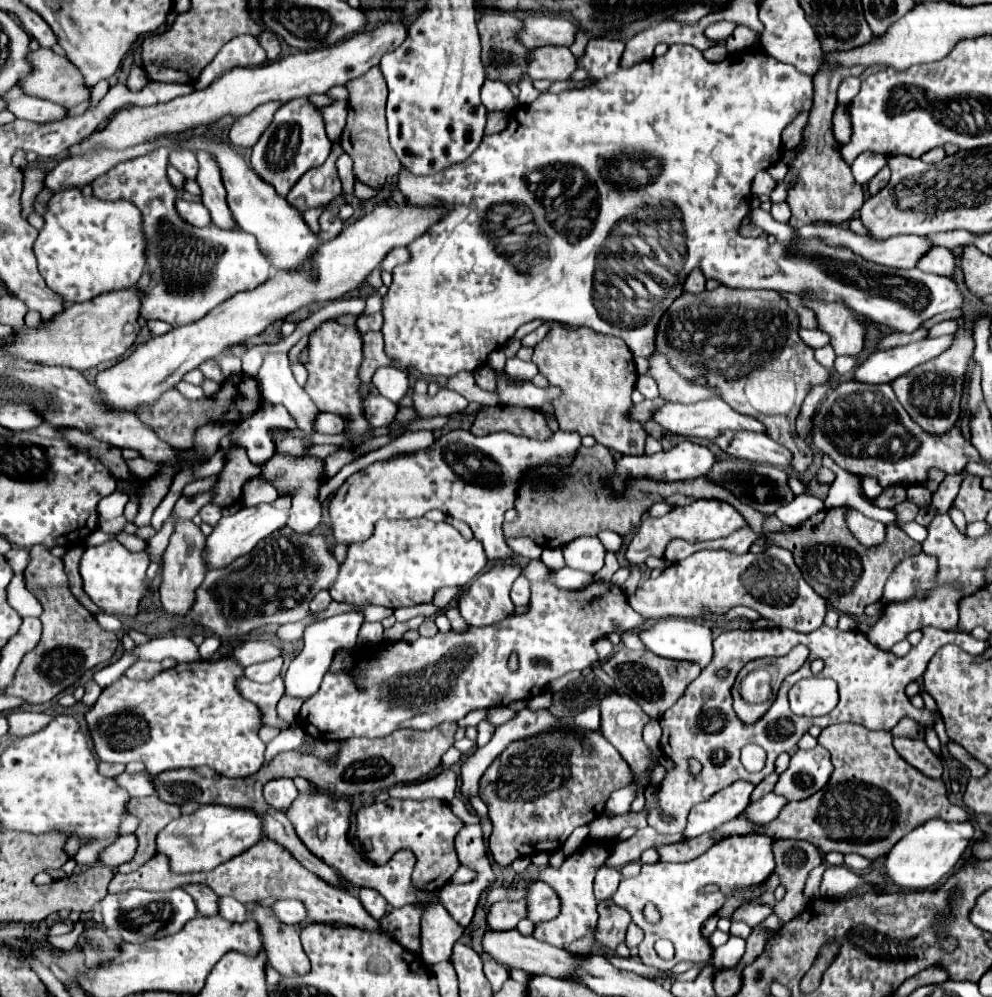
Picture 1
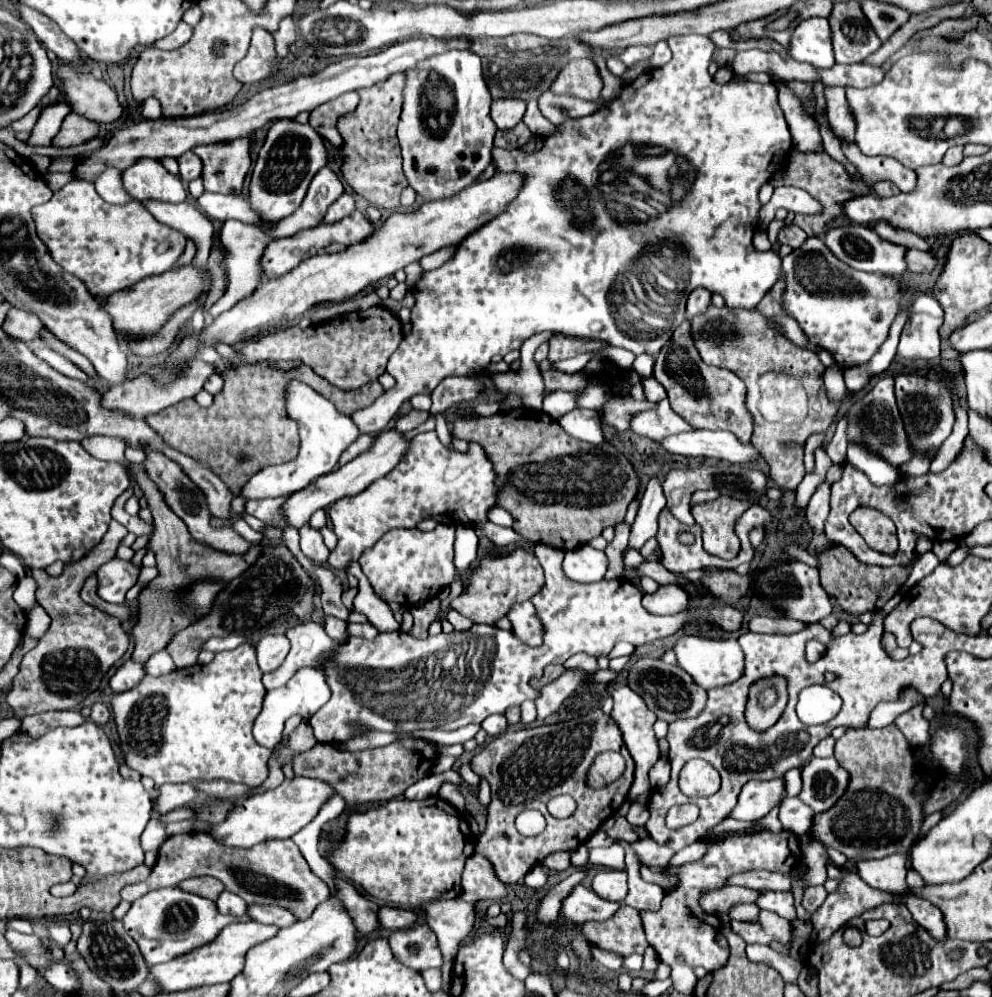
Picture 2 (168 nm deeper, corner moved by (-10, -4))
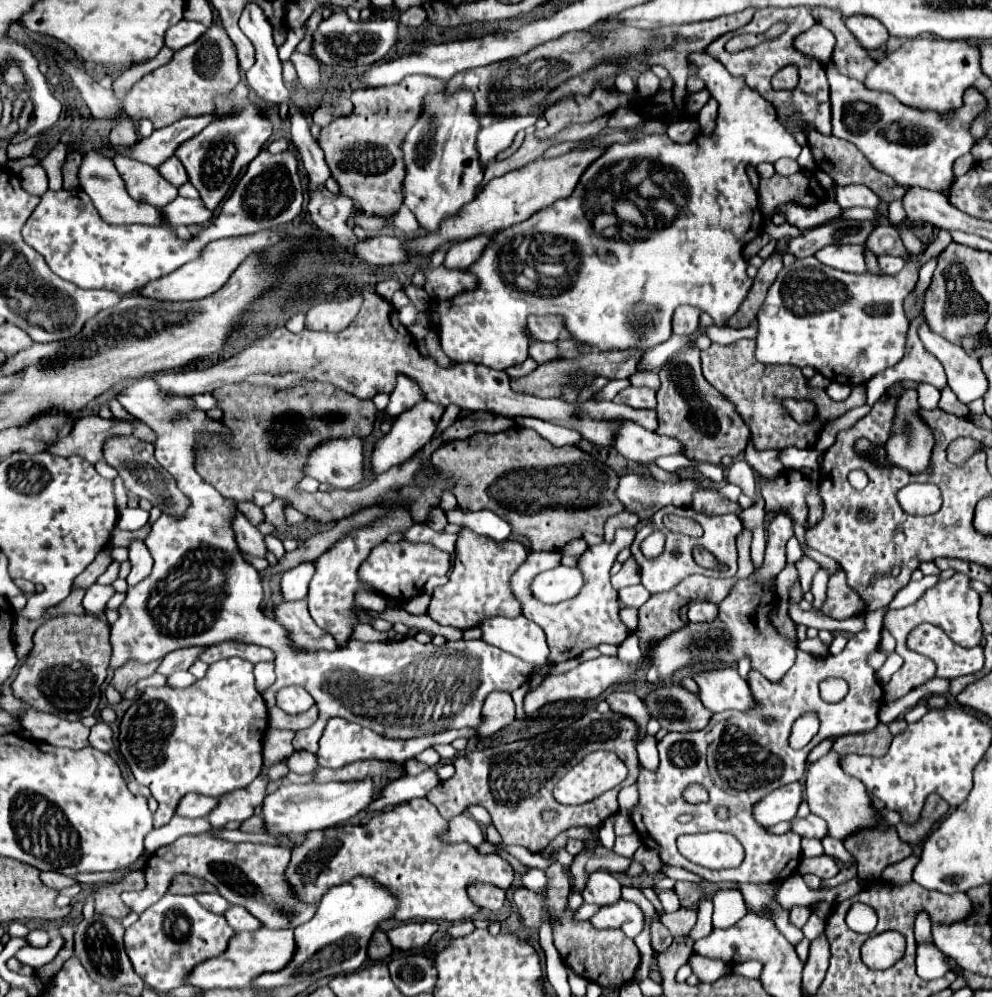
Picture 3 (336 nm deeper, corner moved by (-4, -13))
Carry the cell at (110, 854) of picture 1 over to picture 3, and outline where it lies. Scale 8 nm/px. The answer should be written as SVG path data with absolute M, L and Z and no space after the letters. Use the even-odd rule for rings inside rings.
M239 657L221 659L209 665L207 675L187 689L171 689L167 685L159 689L145 689L145 693L127 709L121 721L119 745L137 783L149 787L159 803L155 827L169 823L179 801L191 791L221 797L229 791L247 787L263 767L263 737L267 727L267 705L261 693L255 689L253 665Z

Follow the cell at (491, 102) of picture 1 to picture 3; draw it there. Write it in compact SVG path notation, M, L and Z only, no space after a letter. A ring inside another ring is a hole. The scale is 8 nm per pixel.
M543 113L541 115L525 115L521 119L505 119L501 123L493 123L493 127L481 129L477 135L477 153L479 153L481 165L495 159L495 155L499 151L509 147L509 143L513 141L517 131L535 125L537 119L541 119L541 117L543 117Z

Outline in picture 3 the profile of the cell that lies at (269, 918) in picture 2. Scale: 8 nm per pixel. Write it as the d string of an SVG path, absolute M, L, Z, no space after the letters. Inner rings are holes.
M229 907L223 917L227 919L227 923L235 929L235 933L241 931L255 931L261 927L261 923L257 923L257 919L253 919L253 915L249 915L249 911L245 911L243 907Z

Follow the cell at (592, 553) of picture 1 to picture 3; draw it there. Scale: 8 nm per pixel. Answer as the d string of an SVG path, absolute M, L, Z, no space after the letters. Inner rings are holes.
M555 567L549 571L543 571L541 575L537 575L531 581L531 593L537 601L541 603L561 603L571 599L573 595L577 595L577 591L581 589L581 573L577 571L577 567Z

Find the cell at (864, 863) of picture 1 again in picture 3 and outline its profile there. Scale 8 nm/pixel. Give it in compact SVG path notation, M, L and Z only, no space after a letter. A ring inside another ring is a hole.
M919 945L917 947L917 975L925 981L933 981L943 977L949 971L945 955L937 951L935 945Z

